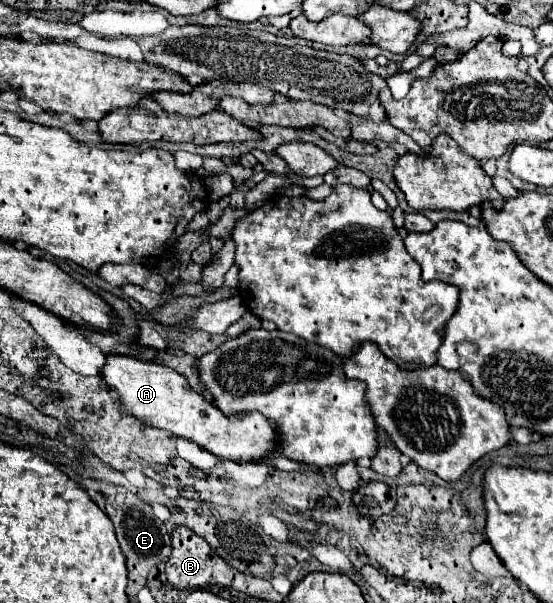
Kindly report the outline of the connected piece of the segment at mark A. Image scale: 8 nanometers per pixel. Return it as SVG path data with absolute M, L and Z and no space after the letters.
M106 355L100 377L108 389L118 391L122 407L138 421L164 429L174 437L190 439L220 459L258 461L274 451L276 431L272 431L272 423L262 413L246 413L232 419L226 417L214 403L206 401L200 393L190 391L186 377L172 367L130 355Z

